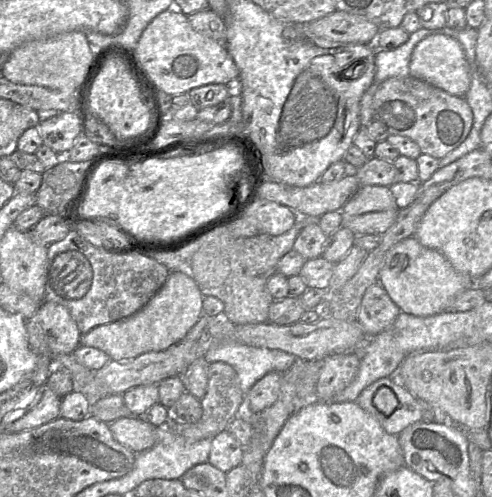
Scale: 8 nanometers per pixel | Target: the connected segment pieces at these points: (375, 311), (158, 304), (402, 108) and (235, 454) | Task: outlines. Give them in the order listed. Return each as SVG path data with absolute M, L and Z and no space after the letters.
M377 282L366 289L357 321L367 336L375 336L391 327L400 313L400 308Z
M171 272L164 285L141 310L82 334L80 345L100 349L113 361L134 359L147 352L166 350L181 342L198 322L203 314L203 297L191 277L182 272Z
M408 75L390 77L379 84L372 103L372 121L381 123L389 135L410 138L419 146L421 153L441 159L468 136L473 113L464 97L453 96Z
M227 430L212 439L208 462L227 473L241 465L244 446Z

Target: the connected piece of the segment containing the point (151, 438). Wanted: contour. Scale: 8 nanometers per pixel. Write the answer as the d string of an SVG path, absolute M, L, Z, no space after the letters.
M142 416L122 417L109 424L114 438L135 453L150 449L156 443L156 428Z

